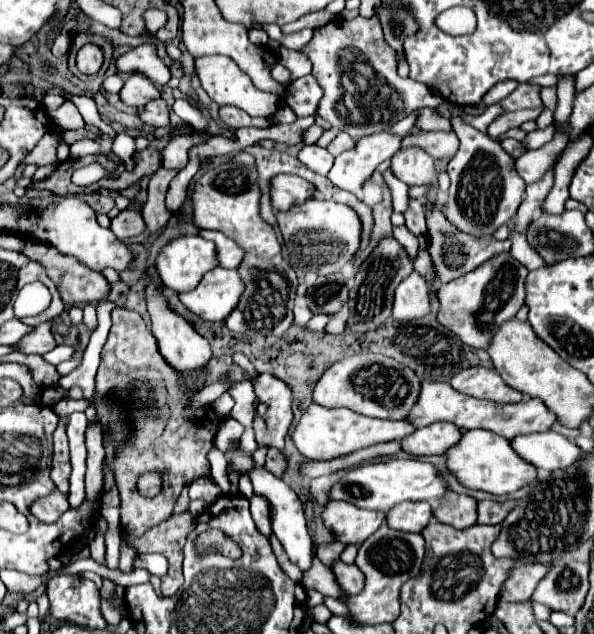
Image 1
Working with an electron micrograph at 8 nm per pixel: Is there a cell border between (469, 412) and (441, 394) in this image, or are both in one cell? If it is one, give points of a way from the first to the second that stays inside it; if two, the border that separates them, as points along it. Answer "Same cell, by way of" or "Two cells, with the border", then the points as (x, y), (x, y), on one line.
Same cell, by way of (467, 414)

